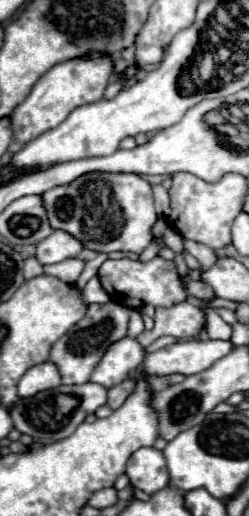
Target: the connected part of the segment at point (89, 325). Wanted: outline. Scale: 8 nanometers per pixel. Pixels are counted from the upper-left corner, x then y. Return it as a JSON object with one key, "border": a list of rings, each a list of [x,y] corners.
{"border":[[[105,303],[105,305],[89,305],[87,315],[75,323],[53,347],[51,347],[51,355],[49,361],[53,361],[59,367],[61,379],[65,385],[73,385],[73,383],[87,383],[93,369],[97,367],[97,363],[101,361],[101,357],[105,355],[107,347],[113,345],[115,341],[127,337],[127,323],[129,323],[129,315],[131,309],[129,307],[121,307],[119,303]]]}

